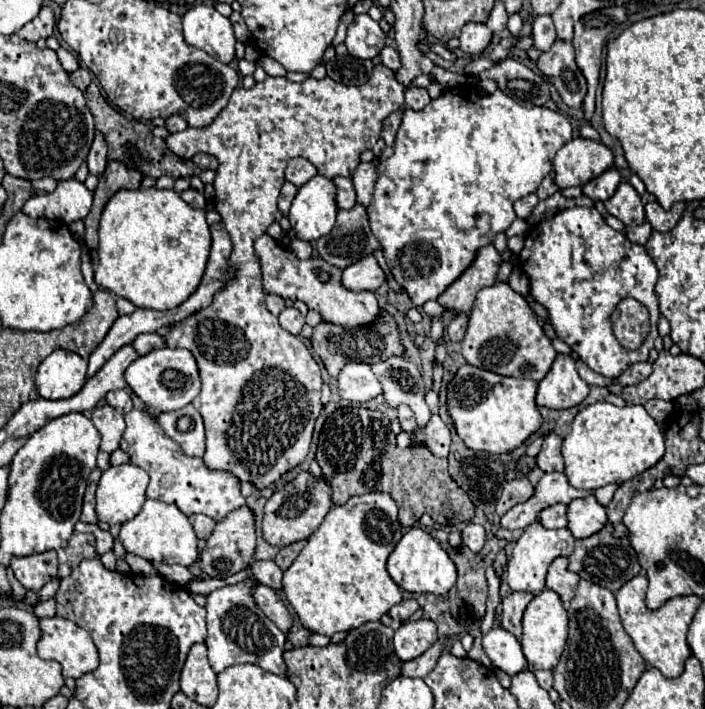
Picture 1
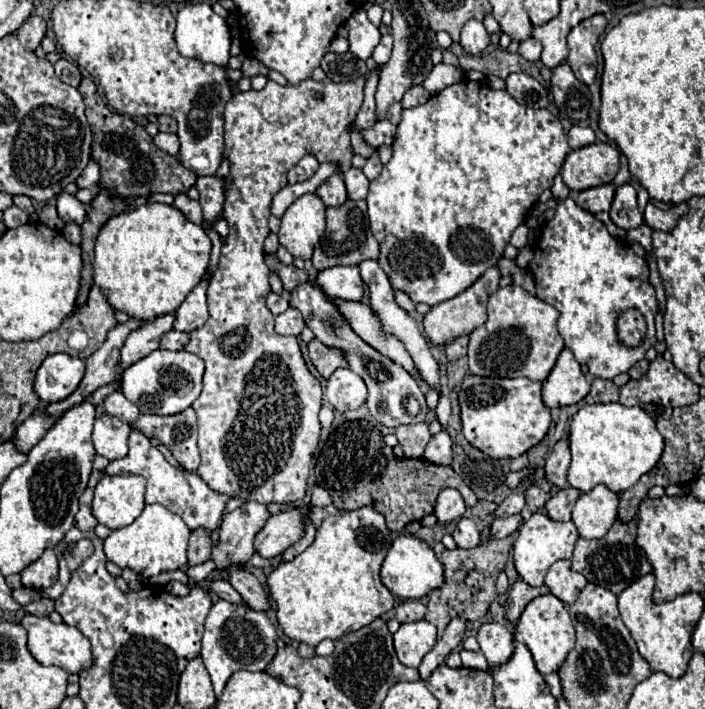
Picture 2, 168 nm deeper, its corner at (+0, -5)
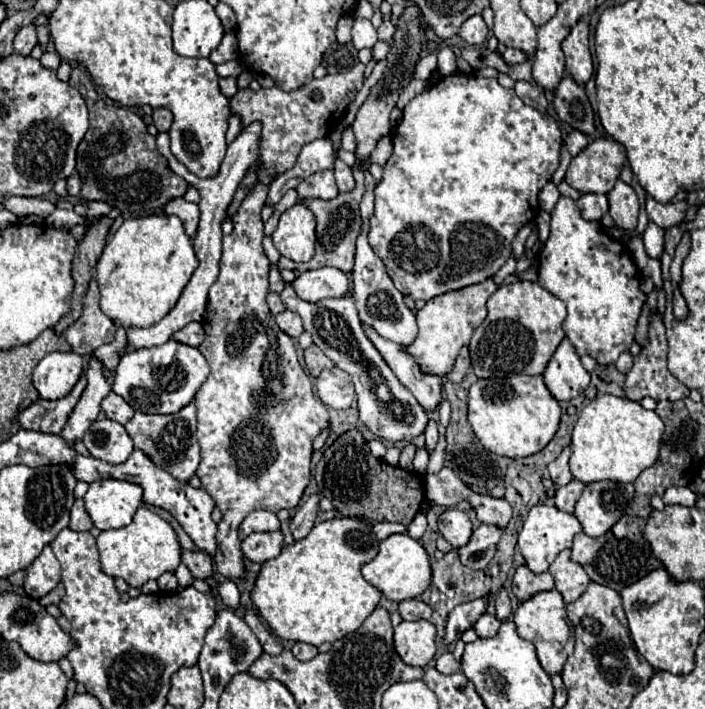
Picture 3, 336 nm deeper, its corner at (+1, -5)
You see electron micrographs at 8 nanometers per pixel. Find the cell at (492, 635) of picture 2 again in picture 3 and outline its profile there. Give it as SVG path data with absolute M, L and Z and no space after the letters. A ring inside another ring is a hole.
M485 613L485 615L479 617L479 621L473 627L475 627L479 637L493 637L499 631L499 625L501 625L501 621L495 615Z

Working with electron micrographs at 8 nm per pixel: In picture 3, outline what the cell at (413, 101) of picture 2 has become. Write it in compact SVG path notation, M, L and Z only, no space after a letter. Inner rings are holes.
M413 79L405 89L403 89L403 93L401 93L401 97L399 97L399 103L397 103L397 107L399 109L403 109L413 97L417 97L419 93L423 93L425 89L427 89L427 81L417 81L417 79Z

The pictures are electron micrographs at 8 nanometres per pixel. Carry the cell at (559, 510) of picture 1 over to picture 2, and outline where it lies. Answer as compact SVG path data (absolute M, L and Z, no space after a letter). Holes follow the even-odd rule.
M574 487L556 491L552 495L552 499L546 503L546 515L552 521L570 521L570 513L572 513L572 507L574 507L578 495L580 495L580 491Z

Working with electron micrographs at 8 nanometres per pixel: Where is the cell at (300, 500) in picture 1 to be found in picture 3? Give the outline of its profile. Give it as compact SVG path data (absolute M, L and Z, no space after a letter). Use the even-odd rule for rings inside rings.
M267 531L267 533L255 533L243 539L241 551L243 557L253 563L265 563L279 555L283 549L283 533L281 531Z

